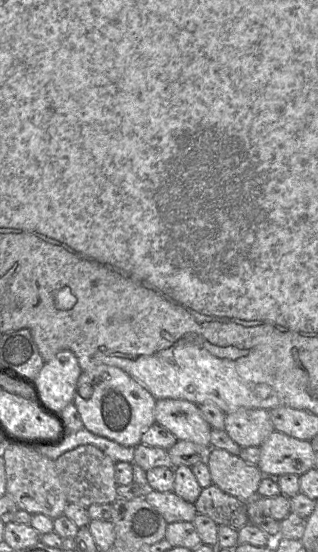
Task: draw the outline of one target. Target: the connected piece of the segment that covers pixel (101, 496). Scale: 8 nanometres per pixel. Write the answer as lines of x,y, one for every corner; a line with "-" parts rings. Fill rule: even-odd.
81,445
55,460
56,471
68,503
89,507
92,504
112,504
117,499
115,462
93,445

